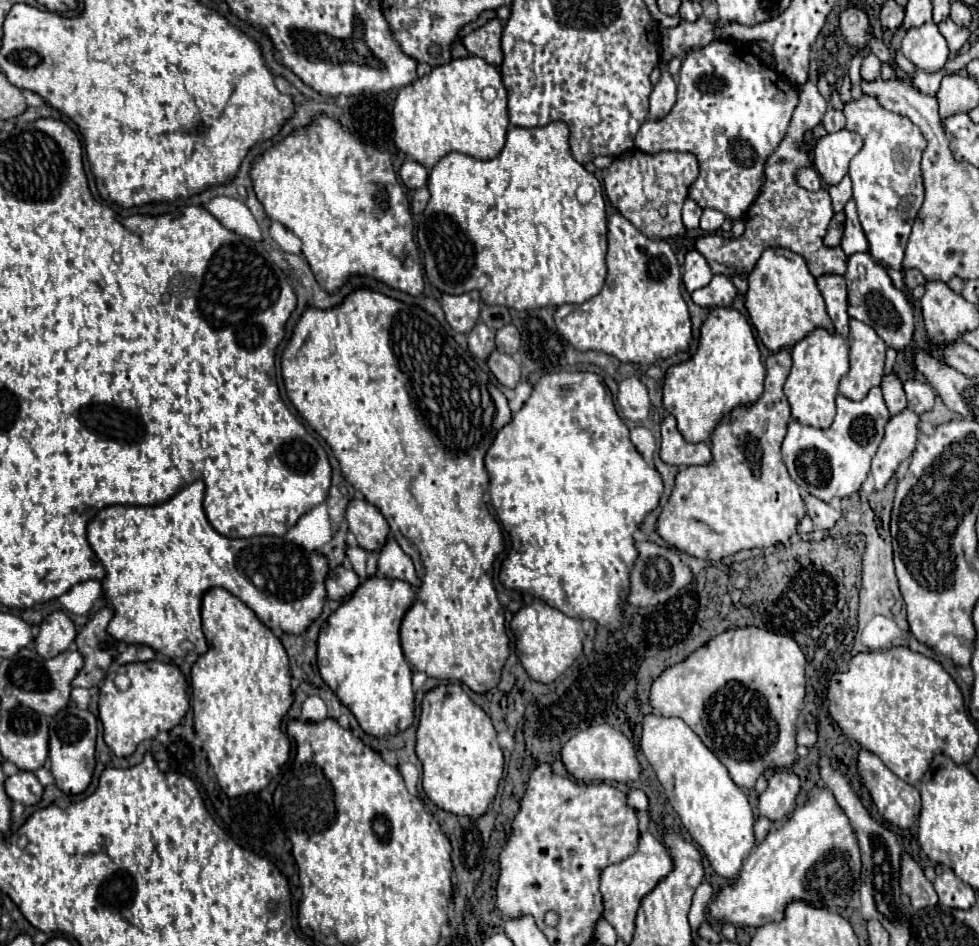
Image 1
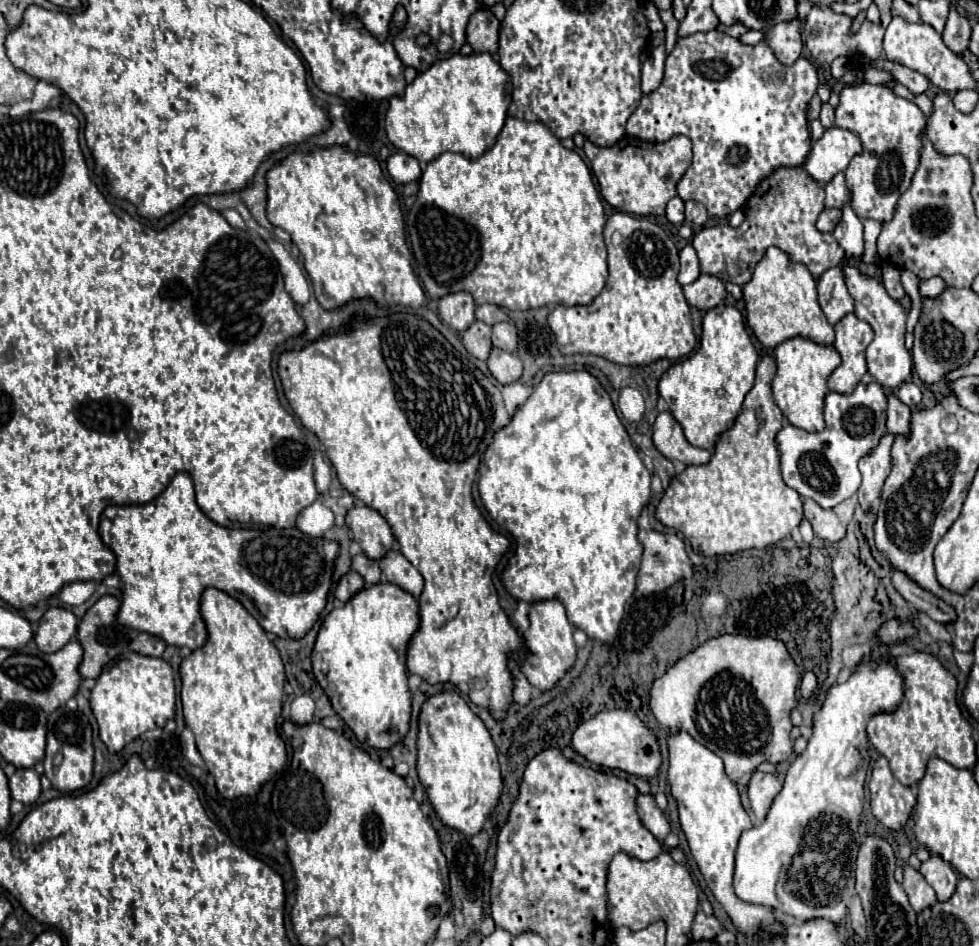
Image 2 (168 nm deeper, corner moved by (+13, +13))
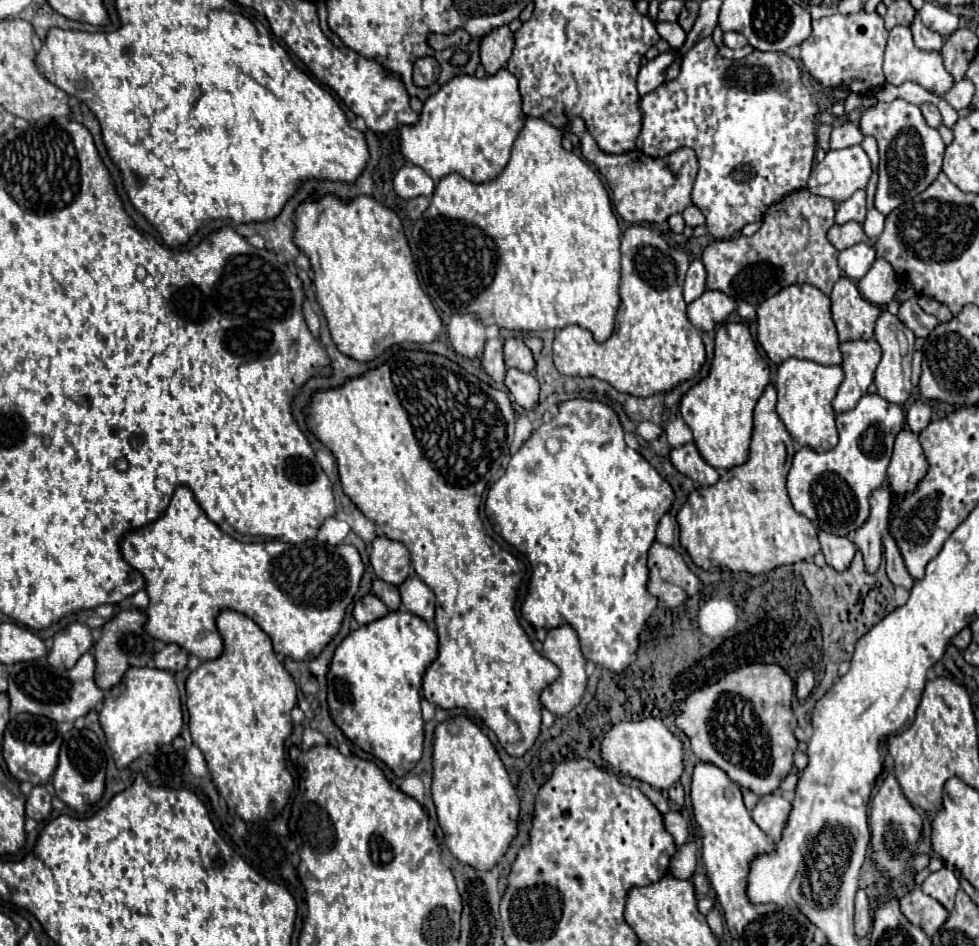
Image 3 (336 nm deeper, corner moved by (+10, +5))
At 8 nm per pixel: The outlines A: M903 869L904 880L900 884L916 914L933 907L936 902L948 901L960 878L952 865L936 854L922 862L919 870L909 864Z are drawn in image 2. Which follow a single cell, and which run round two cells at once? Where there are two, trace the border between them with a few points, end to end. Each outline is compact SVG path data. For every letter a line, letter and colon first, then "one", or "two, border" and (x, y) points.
A: two, border (919, 870), (919, 873), (933, 889), (938, 901)

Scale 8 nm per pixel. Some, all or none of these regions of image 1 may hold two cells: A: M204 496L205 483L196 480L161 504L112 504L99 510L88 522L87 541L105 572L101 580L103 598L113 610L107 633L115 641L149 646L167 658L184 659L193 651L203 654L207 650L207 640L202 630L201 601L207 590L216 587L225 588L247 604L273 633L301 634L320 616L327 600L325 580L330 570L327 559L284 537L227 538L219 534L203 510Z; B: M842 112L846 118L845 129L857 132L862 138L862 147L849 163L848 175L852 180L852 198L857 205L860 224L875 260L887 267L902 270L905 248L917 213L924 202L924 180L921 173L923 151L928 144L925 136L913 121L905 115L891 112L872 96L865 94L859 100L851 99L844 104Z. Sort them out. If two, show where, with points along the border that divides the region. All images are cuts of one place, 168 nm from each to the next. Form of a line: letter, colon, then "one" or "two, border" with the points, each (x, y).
A: one
B: one

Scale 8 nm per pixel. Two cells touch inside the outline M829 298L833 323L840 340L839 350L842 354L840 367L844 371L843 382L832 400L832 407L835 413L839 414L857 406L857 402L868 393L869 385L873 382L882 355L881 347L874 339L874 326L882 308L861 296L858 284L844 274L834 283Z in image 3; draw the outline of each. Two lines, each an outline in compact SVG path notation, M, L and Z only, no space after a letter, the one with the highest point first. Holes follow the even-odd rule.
M844 274L829 294L831 313L840 342L854 339L874 339L875 321L880 306L861 296L858 284Z
M875 339L843 341L839 344L839 350L844 378L832 400L836 414L851 410L868 393L882 355L881 347Z

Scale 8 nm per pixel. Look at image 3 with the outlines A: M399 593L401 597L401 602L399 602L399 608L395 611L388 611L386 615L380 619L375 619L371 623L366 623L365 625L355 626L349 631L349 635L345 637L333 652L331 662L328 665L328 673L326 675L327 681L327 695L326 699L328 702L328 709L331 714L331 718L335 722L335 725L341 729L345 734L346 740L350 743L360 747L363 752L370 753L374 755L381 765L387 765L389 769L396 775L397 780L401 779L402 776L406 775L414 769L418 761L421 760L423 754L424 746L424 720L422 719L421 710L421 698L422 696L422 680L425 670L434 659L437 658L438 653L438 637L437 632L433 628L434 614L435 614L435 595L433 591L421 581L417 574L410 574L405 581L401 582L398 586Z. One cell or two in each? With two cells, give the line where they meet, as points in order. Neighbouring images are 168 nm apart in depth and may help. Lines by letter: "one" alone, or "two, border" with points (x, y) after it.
A: two, border (399, 607), (401, 606), (405, 610), (414, 612), (432, 625)

